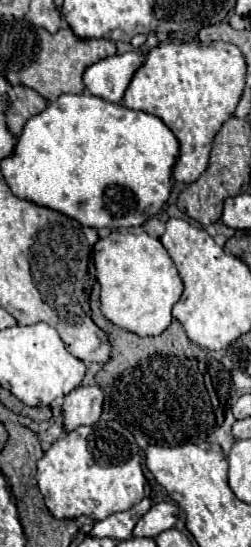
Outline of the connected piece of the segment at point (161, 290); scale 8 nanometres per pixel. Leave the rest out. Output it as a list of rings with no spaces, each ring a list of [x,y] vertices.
[[[111,233],[93,247],[97,281],[101,285],[101,313],[139,337],[161,335],[169,323],[171,307],[183,293],[183,281],[159,239],[147,233]]]

